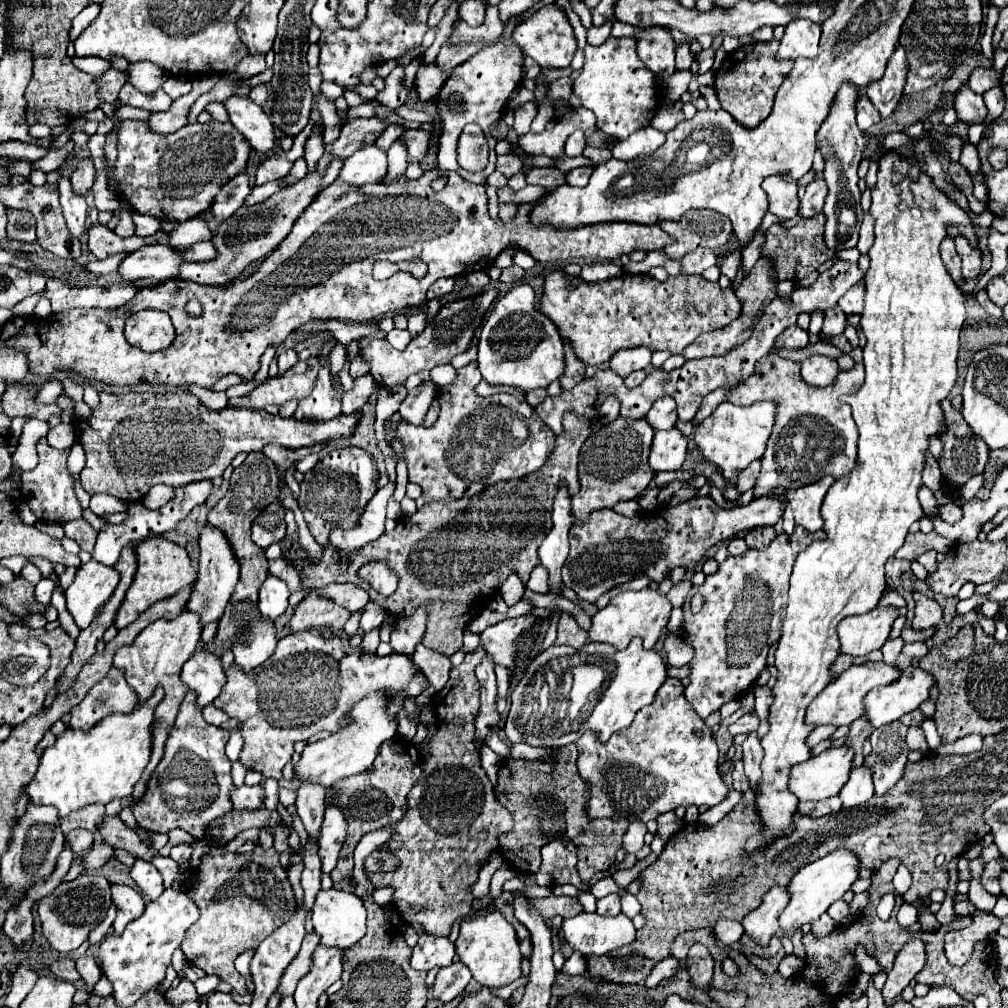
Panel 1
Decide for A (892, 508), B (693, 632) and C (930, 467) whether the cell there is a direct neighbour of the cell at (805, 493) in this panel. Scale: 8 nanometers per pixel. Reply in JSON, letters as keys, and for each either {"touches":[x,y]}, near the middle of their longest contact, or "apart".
{"A":{"touches":[821,506]},"B":{"touches":[808,531]},"C":"apart"}

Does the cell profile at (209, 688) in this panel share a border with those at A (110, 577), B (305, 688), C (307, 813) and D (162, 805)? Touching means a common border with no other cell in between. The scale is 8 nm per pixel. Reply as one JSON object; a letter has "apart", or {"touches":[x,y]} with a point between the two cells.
{"A":"apart","B":{"touches":[222,687]},"C":"apart","D":{"touches":[193,700]}}

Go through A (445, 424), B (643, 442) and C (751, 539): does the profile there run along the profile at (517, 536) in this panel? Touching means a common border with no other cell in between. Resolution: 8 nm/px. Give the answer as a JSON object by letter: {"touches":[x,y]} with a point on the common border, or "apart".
{"A":{"touches":[501,480]},"B":{"touches":[577,462]},"C":"apart"}

